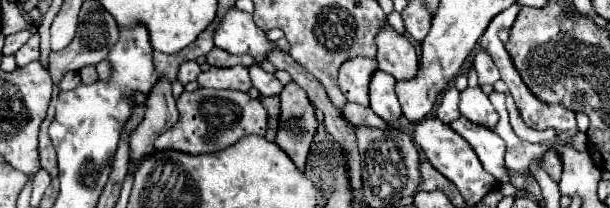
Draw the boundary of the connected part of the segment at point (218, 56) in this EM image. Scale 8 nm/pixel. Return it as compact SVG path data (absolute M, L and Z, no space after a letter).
M213 48L213 52L207 54L207 62L209 66L217 66L217 68L231 68L231 66L253 66L253 58L251 56L233 56L221 48Z

